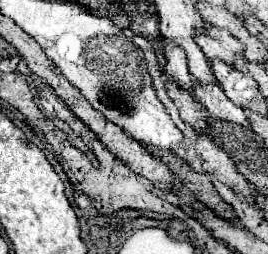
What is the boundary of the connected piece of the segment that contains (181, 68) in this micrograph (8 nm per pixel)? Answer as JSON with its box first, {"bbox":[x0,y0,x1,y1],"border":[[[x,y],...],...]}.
{"bbox":[161,39,193,91],"border":[[[161,39],[161,43],[163,43],[165,59],[167,59],[165,71],[169,73],[169,77],[171,77],[177,85],[181,85],[181,87],[185,87],[187,91],[191,91],[191,85],[193,85],[191,81],[193,81],[193,77],[191,77],[191,73],[189,73],[189,69],[187,69],[187,59],[185,59],[183,49],[181,49],[179,45],[171,43],[169,39]]]}

